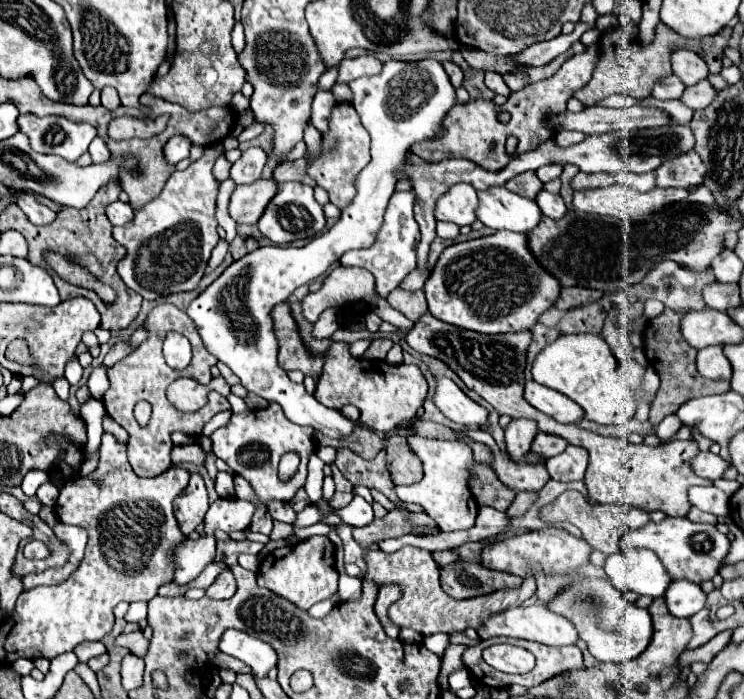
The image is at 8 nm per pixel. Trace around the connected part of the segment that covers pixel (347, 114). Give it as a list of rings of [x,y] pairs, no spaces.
[[[336,103],[332,107],[330,119],[328,119],[328,131],[322,135],[322,149],[318,157],[312,157],[310,153],[306,153],[304,157],[308,165],[308,175],[322,189],[330,193],[330,203],[334,203],[338,209],[348,207],[356,195],[356,189],[354,189],[356,173],[360,173],[370,161],[368,131],[364,129],[364,125],[360,125],[360,117],[350,103]]]

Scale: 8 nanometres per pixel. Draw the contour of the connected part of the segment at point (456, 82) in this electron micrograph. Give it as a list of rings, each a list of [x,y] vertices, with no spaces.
[[[444,61],[442,65],[444,65],[444,69],[446,69],[448,77],[450,77],[450,83],[454,87],[460,87],[462,85],[462,69],[454,61]]]

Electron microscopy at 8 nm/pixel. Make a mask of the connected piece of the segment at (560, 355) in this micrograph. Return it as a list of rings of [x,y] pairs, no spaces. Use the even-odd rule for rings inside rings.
[[[600,335],[560,337],[560,341],[554,341],[538,353],[532,365],[532,377],[536,383],[556,389],[576,401],[586,411],[588,421],[600,425],[620,425],[634,417],[636,401],[632,401],[632,395],[624,395],[620,391],[616,357]]]

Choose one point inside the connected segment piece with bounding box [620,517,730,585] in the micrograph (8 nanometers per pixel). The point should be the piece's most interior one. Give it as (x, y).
(694, 551)

